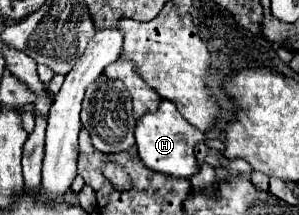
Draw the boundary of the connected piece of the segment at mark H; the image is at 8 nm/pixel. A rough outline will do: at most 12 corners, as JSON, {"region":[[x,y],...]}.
{"region":[[167,99],[135,127],[143,165],[189,179],[205,135]]}

